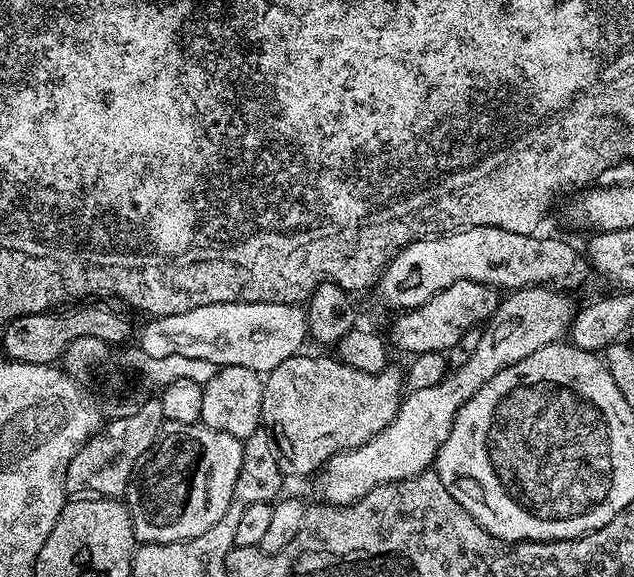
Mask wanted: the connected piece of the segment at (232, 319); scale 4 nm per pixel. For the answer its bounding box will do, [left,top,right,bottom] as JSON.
[137,303,308,373]

